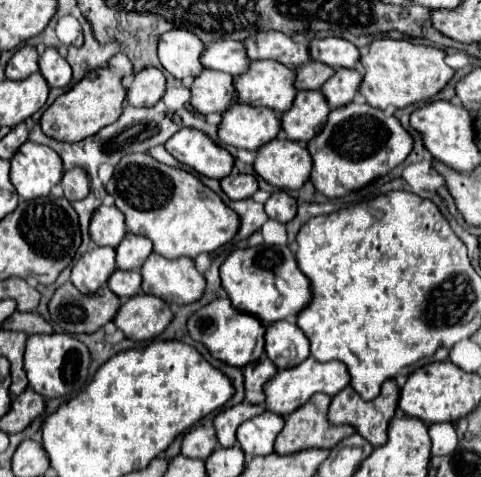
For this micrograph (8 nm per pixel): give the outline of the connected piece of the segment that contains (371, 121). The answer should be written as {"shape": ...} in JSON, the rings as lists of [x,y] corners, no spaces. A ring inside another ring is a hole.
{"shape":[[[350,102],[330,110],[322,132],[318,132],[306,148],[312,156],[310,182],[324,196],[338,198],[388,174],[404,162],[412,150],[412,138],[402,124],[394,116],[386,116],[384,110],[372,108],[366,102]]]}

